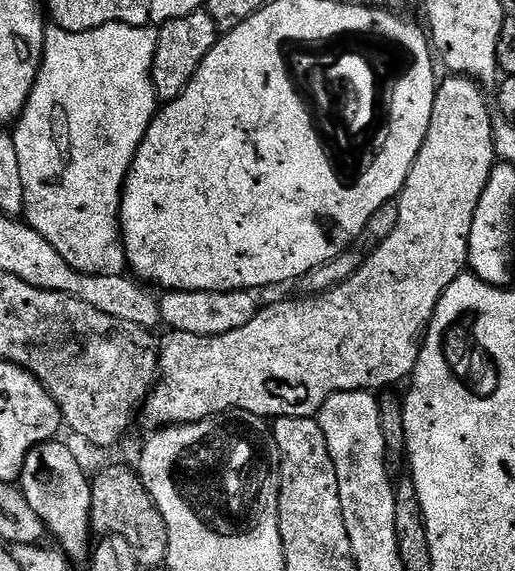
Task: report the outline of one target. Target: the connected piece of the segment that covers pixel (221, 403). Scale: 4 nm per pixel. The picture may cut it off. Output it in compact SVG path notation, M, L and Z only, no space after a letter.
M457 74L447 75L447 80L437 85L432 106L432 122L428 126L428 134L424 138L424 146L420 146L420 154L416 154L416 162L404 182L401 192L396 197L396 203L400 210L400 218L396 221L396 230L388 234L375 248L374 253L363 259L362 264L352 274L352 278L339 284L337 288L330 288L326 292L307 295L306 300L282 300L279 304L270 304L259 307L257 314L248 322L248 326L240 326L240 330L232 330L223 336L197 336L196 334L184 334L171 331L170 337L160 344L158 362L160 365L160 379L150 394L150 399L144 405L144 420L151 424L151 429L158 430L163 426L175 424L199 424L202 420L209 420L216 416L229 413L229 408L235 408L235 413L251 412L263 418L277 418L280 416L308 416L317 417L318 412L324 406L324 402L332 394L337 392L364 392L367 390L379 390L385 384L398 384L402 379L409 377L418 364L420 341L430 326L430 319L434 316L436 306L440 302L442 292L452 286L452 282L458 276L467 271L470 259L470 231L476 214L476 206L480 202L480 194L490 177L496 157L494 154L494 121L492 108L486 105L486 96L478 81L469 76Z

